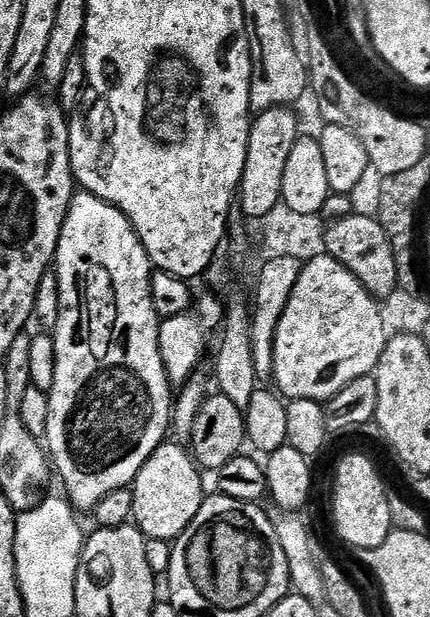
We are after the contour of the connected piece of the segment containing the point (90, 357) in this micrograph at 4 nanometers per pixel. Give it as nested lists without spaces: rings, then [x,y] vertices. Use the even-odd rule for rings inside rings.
[[[83,190],[77,191],[73,195],[68,213],[64,219],[64,225],[58,238],[56,247],[56,258],[54,261],[54,271],[58,290],[60,291],[60,313],[54,325],[54,339],[56,341],[56,361],[54,362],[54,382],[52,388],[47,392],[48,421],[46,422],[43,439],[46,441],[46,452],[50,457],[51,467],[60,475],[60,480],[64,483],[63,491],[70,501],[73,509],[88,508],[95,510],[98,502],[119,488],[131,486],[136,480],[138,470],[154,454],[154,450],[162,443],[165,443],[169,435],[172,423],[172,405],[174,394],[171,393],[170,381],[165,374],[164,363],[160,357],[160,322],[161,317],[157,316],[156,308],[152,304],[150,294],[150,282],[154,265],[152,259],[146,254],[138,234],[132,228],[132,223],[121,214],[112,204],[107,204],[102,198]]]

